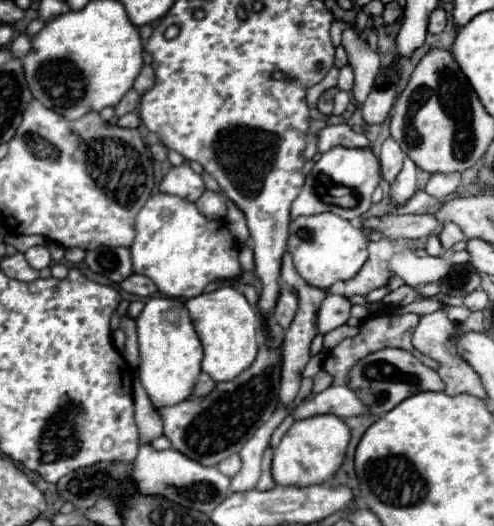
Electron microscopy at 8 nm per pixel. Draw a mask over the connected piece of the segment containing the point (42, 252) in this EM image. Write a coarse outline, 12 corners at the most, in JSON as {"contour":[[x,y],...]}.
{"contour":[[30,247],[24,253],[28,265],[44,269],[52,263],[46,247]]}

